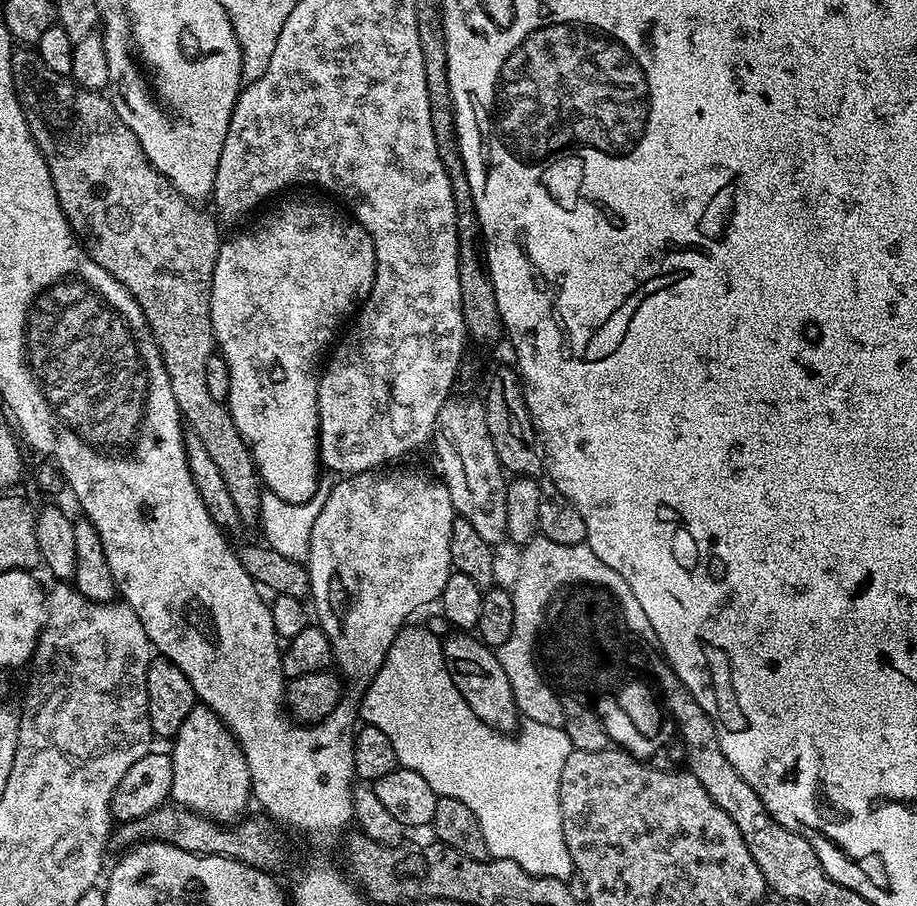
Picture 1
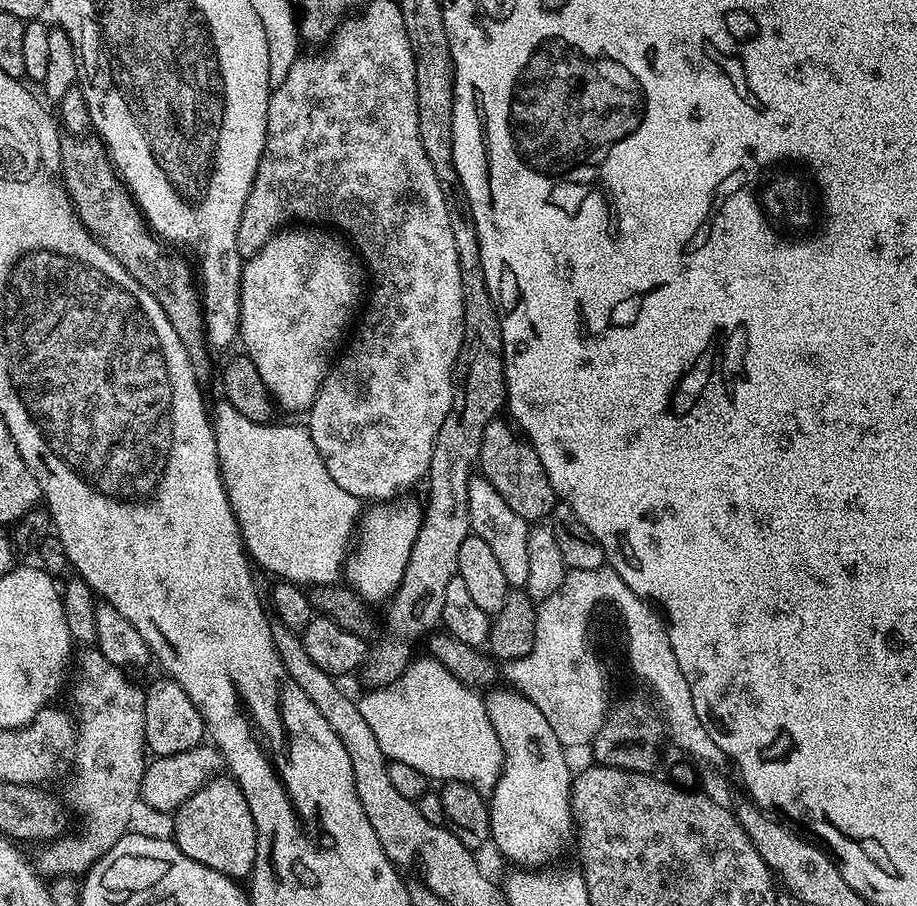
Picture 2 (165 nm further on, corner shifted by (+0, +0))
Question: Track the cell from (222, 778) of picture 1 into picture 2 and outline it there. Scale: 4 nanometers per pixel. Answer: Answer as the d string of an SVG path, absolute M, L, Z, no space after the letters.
M221 774L209 784L203 784L176 809L174 819L170 836L186 858L194 858L194 862L202 862L202 866L233 878L251 877L256 857L256 827L244 791L235 780Z

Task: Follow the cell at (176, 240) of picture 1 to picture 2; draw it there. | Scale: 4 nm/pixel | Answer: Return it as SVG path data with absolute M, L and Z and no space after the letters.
M88 134L83 138L65 135L61 139L60 174L74 210L86 230L124 267L134 282L154 294L158 306L162 306L166 318L174 326L174 334L182 338L182 346L186 346L197 377L204 378L208 372L210 352L204 339L204 313L193 265L189 261L188 265L179 251L165 247L160 237L144 223L140 209L112 167L104 143L95 135Z

